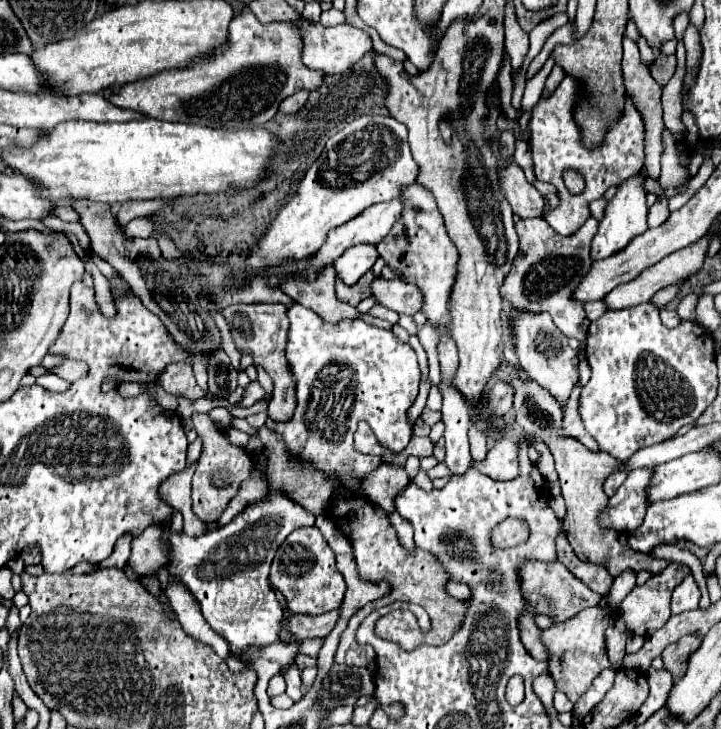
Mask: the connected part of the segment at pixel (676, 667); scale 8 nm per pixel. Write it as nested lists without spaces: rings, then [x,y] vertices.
[[[684,635],[682,639],[678,639],[676,643],[668,645],[662,651],[662,659],[664,659],[664,667],[666,671],[672,673],[672,681],[676,683],[678,679],[682,679],[682,675],[686,673],[686,663],[688,657],[700,647],[700,641],[696,635]]]

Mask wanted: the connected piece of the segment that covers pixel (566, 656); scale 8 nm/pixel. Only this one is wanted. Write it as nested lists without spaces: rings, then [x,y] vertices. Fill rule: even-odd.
[[[590,607],[580,611],[576,617],[562,625],[552,625],[550,629],[542,631],[542,643],[548,651],[548,671],[554,679],[556,689],[576,703],[580,695],[590,687],[590,683],[596,679],[596,675],[602,669],[610,669],[606,643],[604,643],[604,631],[608,623],[608,611],[604,607]]]

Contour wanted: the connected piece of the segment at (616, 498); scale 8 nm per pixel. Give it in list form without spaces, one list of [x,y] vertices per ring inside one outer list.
[[[636,469],[628,473],[626,483],[608,499],[606,509],[600,513],[600,527],[614,531],[636,529],[646,513],[646,487],[652,469]]]

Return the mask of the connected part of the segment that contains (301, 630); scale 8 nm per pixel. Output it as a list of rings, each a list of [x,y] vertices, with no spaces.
[[[340,609],[328,611],[326,615],[316,615],[316,617],[294,615],[290,619],[290,631],[298,641],[304,641],[308,637],[310,639],[312,637],[326,637],[336,627],[338,619],[340,619]]]

